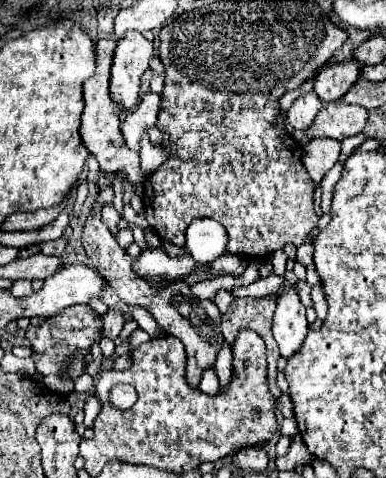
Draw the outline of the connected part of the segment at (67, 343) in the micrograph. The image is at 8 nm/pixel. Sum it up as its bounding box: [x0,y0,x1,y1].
[25,305,103,381]

